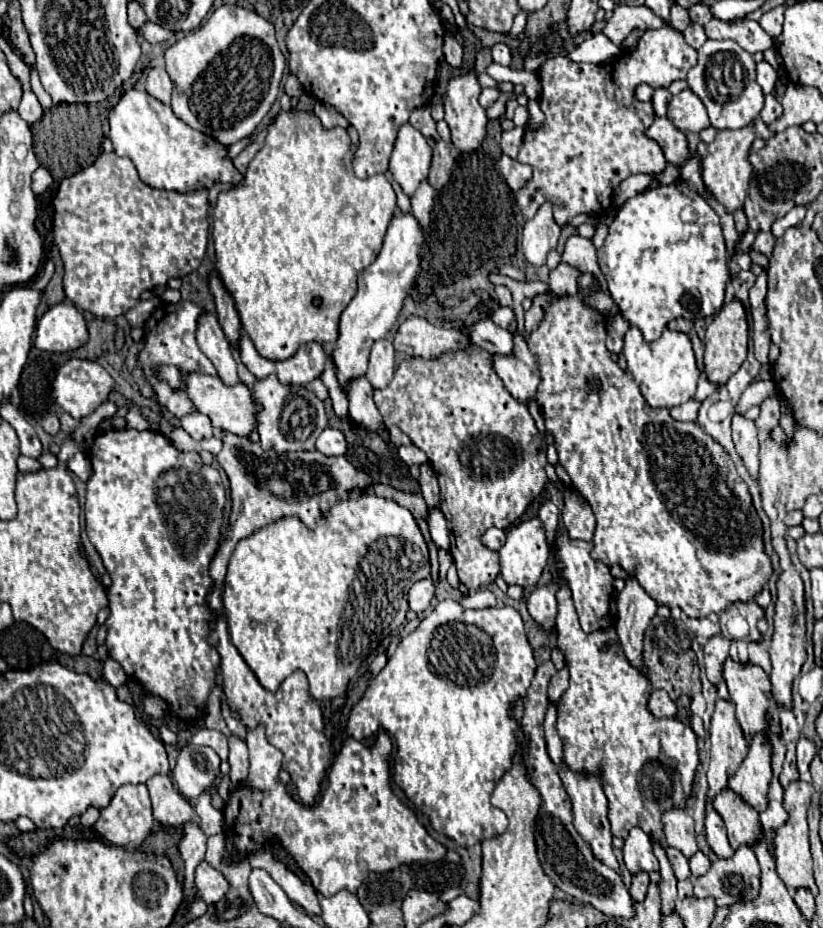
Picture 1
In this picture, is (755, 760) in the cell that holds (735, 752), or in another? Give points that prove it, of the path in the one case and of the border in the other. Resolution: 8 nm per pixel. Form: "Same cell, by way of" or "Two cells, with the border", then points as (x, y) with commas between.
Two cells, with the border (728, 786), (729, 778), (738, 770), (738, 767), (748, 754), (749, 740)

